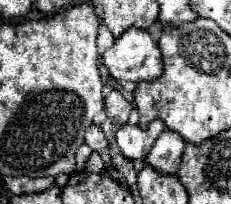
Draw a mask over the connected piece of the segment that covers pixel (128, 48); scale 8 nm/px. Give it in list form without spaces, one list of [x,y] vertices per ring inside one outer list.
[[[130,27],[102,55],[116,81],[156,81],[164,73],[162,53],[148,31]]]

